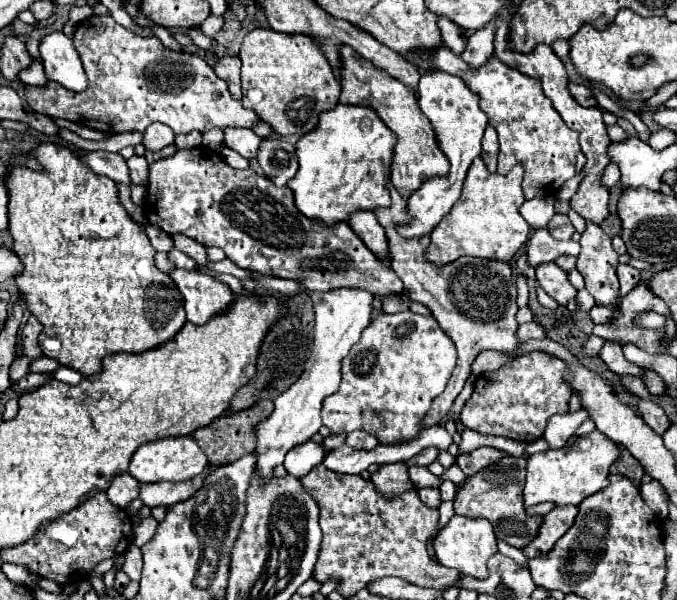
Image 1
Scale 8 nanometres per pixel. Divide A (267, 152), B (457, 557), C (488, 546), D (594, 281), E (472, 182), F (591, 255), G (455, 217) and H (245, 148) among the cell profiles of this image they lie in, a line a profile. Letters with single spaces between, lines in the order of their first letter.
A
B C
D F
E G
H

